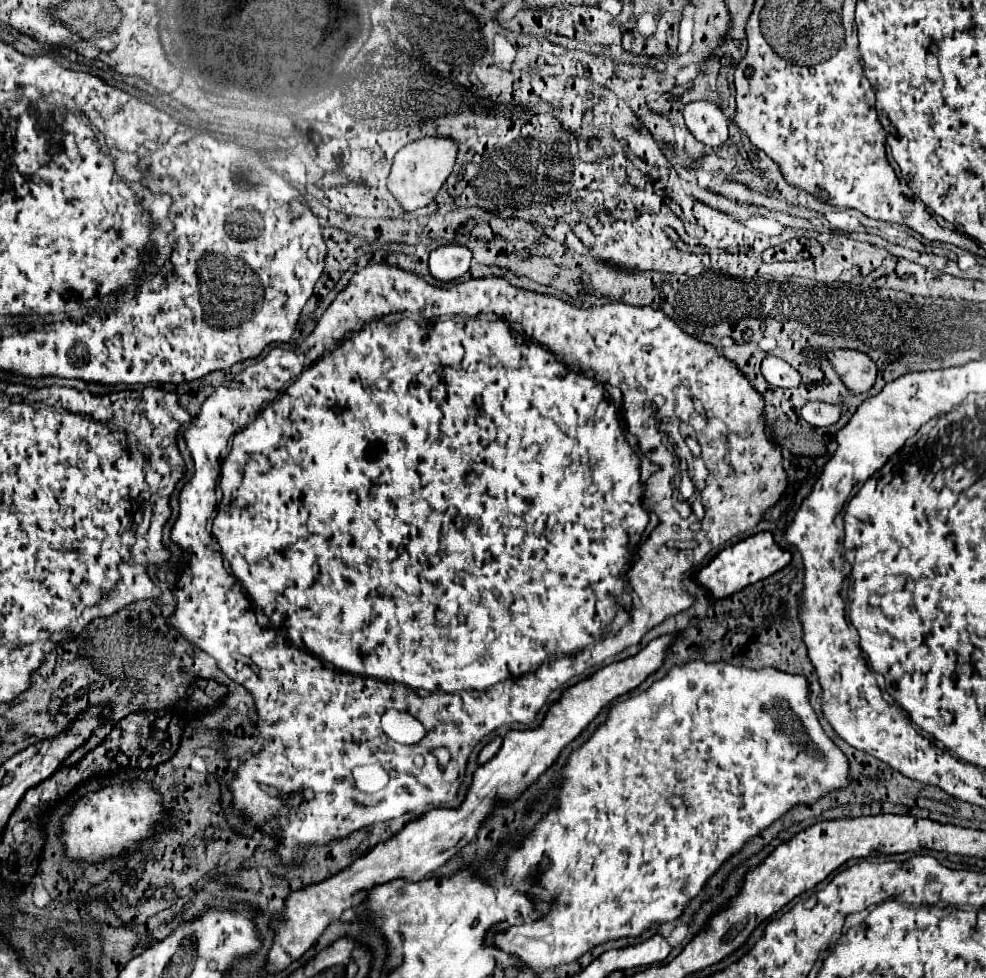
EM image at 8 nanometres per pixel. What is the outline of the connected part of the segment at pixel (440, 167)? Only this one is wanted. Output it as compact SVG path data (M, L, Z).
M426 137L426 139L414 141L396 153L386 187L394 195L394 199L400 203L402 211L406 213L416 211L434 201L438 189L444 185L444 181L452 173L456 153L458 153L456 143L452 139L442 139L442 137Z

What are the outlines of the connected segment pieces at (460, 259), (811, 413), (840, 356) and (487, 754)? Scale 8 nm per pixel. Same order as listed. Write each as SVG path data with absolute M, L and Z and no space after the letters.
M444 245L430 253L428 269L430 275L438 281L454 281L470 269L472 253L462 245Z
M810 401L802 409L802 417L815 427L834 425L842 415L842 405L830 405L824 401Z
M838 349L826 351L826 357L830 361L842 361L842 375L850 377L850 393L860 395L874 385L876 365L868 355L852 349Z
M494 737L494 739L480 751L480 763L488 763L488 761L498 753L500 745L502 745L502 739L500 739L500 737Z

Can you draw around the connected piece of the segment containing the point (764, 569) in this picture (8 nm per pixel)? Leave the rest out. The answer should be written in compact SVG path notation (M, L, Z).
M762 531L762 533L756 533L748 539L720 551L706 567L702 567L694 575L694 579L696 579L698 585L702 585L706 589L710 599L724 599L724 597L730 597L730 595L738 593L740 589L744 589L744 587L780 571L782 567L786 567L790 563L790 559L792 559L790 553L780 549L776 545L774 537L768 531Z

